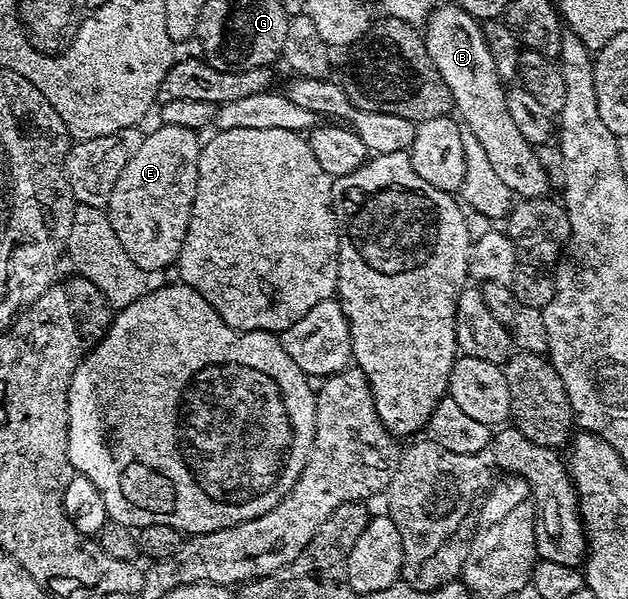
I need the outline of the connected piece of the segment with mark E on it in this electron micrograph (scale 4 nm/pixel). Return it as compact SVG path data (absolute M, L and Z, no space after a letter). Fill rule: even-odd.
M161 123L145 135L141 147L118 176L110 192L110 200L104 207L118 242L128 256L144 269L164 270L179 259L197 194L198 166L188 166L188 158L184 158L184 166L180 166L180 162L176 162L176 158L180 158L180 150L176 150L176 146L168 146L168 142L160 142L164 134L168 134L168 138L176 138L176 130L180 130L180 134L193 132L184 124Z

